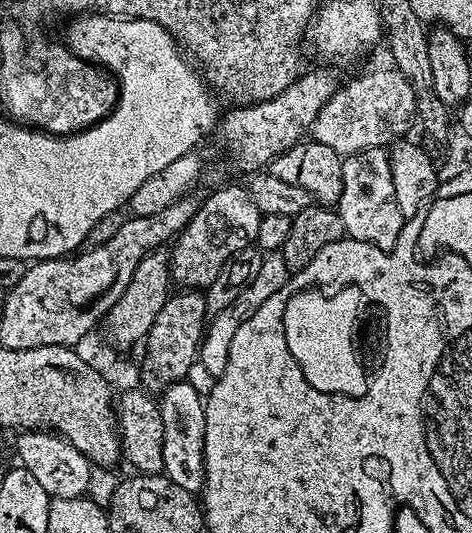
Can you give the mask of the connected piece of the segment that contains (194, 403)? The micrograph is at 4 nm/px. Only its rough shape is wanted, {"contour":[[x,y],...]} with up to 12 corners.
{"contour":[[186,380],[158,401],[162,471],[204,484],[205,402]]}

